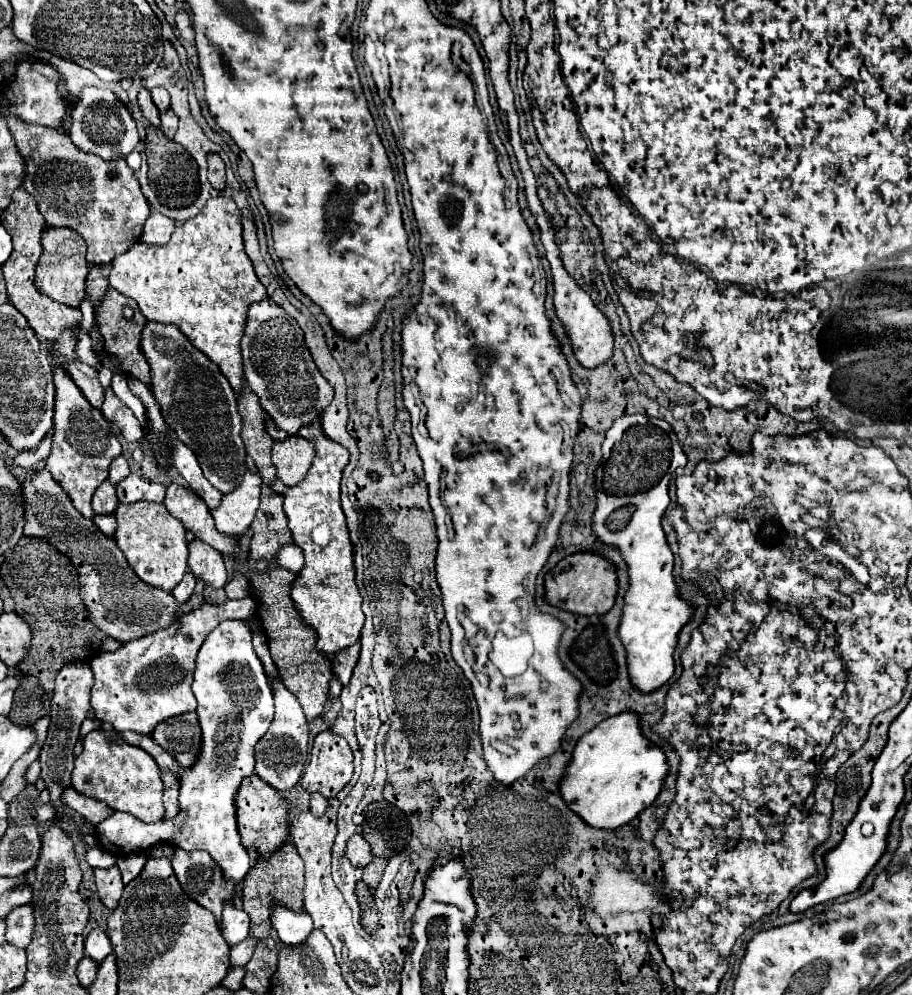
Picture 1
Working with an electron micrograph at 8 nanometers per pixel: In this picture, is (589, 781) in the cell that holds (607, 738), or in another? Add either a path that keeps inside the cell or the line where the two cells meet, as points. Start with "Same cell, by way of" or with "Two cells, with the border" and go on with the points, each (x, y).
Same cell, by way of (598, 760)

